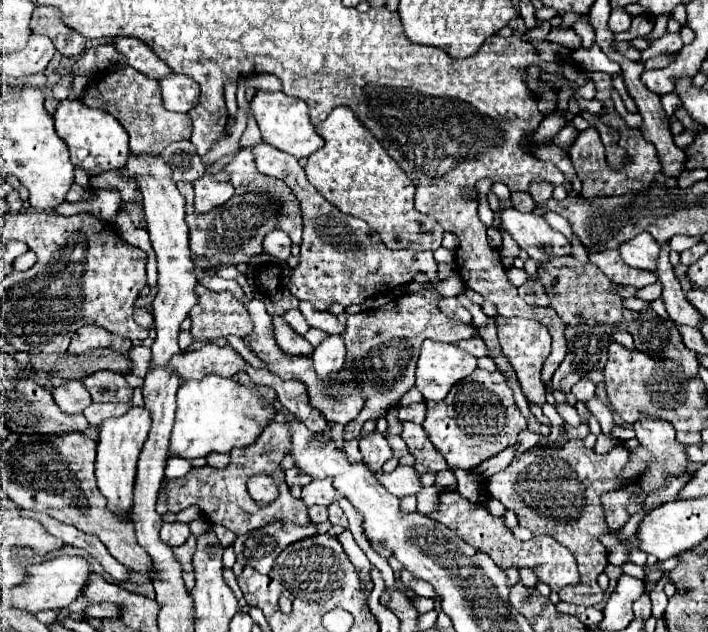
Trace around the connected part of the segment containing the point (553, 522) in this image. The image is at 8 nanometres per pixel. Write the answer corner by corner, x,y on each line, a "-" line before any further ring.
570,439
566,447
562,449
540,449
532,447
528,453
524,453
520,459
514,459
504,471
492,475
492,479
486,483
486,491
500,499
506,509
512,509
518,515
518,523
522,527
528,527
534,535
550,535
554,537
560,545
570,549
570,553
576,559
578,571
580,571
580,583
570,585
558,591
561,601
574,603
585,607
594,606
604,599
604,591
598,584
598,575
606,569
606,547
596,539
598,535
606,535
606,523
602,521
602,507
600,507
600,495
604,491
614,491
622,487
620,471
624,469
626,461
630,459
630,451
624,445
616,445
604,455
594,453
592,449
586,449
580,439

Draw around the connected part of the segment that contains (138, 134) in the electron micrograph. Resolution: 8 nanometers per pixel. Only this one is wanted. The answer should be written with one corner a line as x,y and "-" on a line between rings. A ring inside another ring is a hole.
124,67
118,73
94,75
94,79
90,81
90,85
84,91
82,101
88,107
108,111
112,117
116,117
130,135
130,151
134,151
138,155
144,155
144,153
160,155
162,149
166,149
166,145
188,139
192,135
190,117
164,109
158,81
144,77
142,73
138,73
132,67
-
188,127
190,127
190,131
188,131

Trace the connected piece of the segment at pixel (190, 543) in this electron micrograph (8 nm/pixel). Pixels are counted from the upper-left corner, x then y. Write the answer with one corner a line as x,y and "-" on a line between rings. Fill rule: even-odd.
190,535
190,539
182,547
174,549
174,555
180,561
184,571
192,571
192,555
194,555
194,551
196,551
196,537
194,535

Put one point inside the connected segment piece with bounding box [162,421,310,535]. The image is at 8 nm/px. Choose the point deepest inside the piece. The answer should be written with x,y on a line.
221,494

